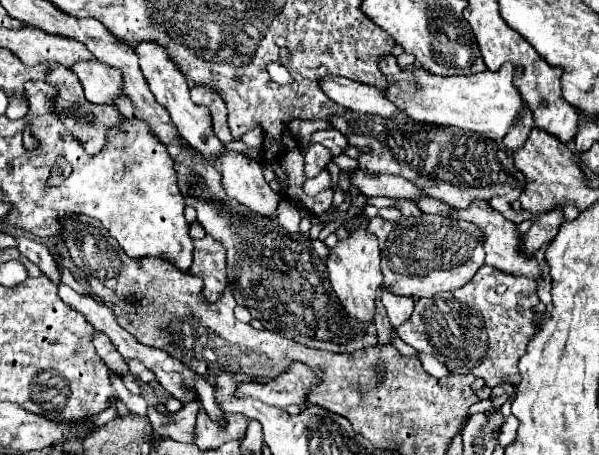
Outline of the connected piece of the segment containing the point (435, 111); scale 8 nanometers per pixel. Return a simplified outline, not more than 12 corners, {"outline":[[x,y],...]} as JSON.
{"outline":[[411,65],[385,95],[413,121],[503,139],[522,67],[439,77]]}

